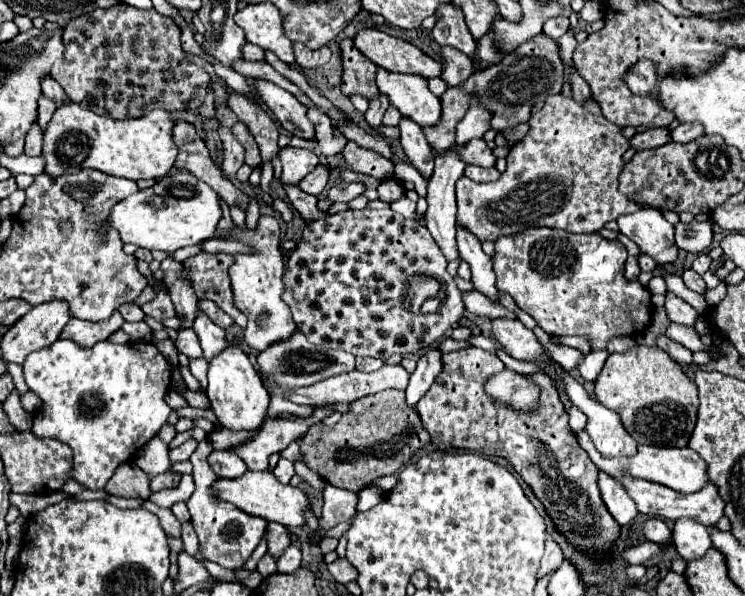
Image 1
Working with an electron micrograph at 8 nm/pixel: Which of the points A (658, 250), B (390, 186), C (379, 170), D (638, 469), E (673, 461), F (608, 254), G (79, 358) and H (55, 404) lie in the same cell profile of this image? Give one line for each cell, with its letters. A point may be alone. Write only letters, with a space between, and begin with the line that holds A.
A
B
C
D E
F
G H

